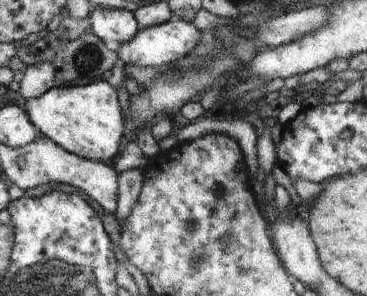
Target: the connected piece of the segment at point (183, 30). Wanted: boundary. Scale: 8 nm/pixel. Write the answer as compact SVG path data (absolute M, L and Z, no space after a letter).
M173 18L163 25L151 28L140 29L138 35L131 40L121 44L118 54L121 62L135 64L135 66L155 66L164 67L165 65L177 64L186 56L193 53L202 44L202 32L197 29L195 24L182 19Z

